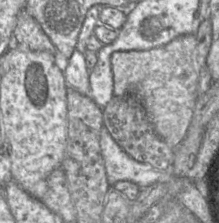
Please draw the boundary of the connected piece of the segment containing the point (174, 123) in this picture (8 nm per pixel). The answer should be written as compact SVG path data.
M181 35L168 44L144 51L117 51L111 55L113 94L129 93L141 101L158 136L170 147L176 148L185 138L198 98L197 41L195 35Z

